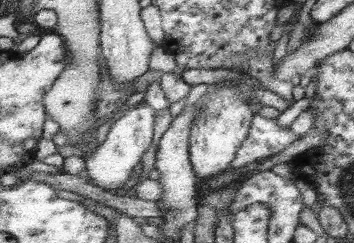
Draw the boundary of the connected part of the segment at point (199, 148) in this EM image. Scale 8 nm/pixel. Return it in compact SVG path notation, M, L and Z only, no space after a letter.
M214 85L201 99L205 106L195 116L191 130L190 161L200 180L213 179L233 168L239 149L250 135L250 127L255 119L254 103L245 100L239 90L233 87Z

